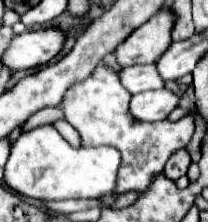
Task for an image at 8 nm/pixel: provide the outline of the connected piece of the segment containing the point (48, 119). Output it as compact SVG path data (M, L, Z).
M46 107L46 109L40 109L36 111L24 125L24 131L28 131L30 127L36 127L40 123L52 123L56 119L64 119L64 111L60 107Z

